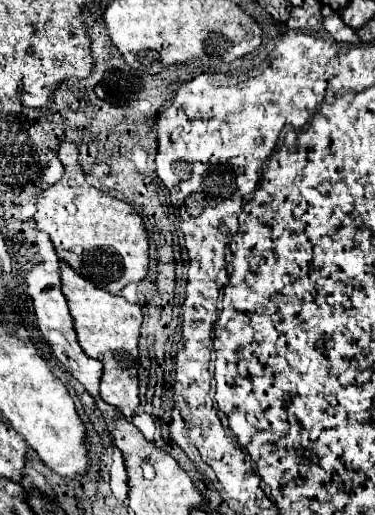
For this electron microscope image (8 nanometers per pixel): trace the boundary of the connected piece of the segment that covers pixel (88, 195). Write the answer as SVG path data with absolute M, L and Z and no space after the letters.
M64 142L58 150L58 158L66 172L62 180L48 186L38 196L38 212L34 216L38 230L50 234L60 260L68 262L80 276L110 294L118 294L130 282L144 280L150 256L142 216L122 200L86 182L84 170L78 166L78 148L74 144Z

